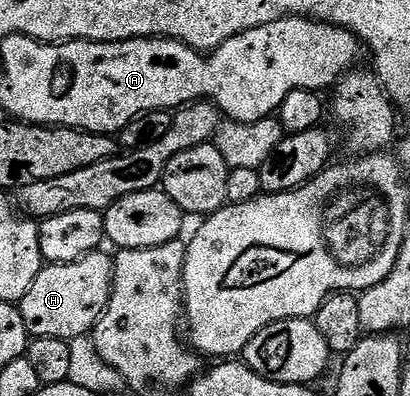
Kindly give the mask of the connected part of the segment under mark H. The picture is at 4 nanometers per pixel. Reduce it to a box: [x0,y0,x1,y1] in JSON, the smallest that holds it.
[17,250,113,342]

